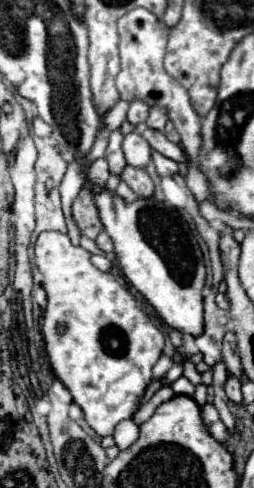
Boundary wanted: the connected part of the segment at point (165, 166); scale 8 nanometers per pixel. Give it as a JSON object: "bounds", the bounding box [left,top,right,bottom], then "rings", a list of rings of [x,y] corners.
{"bounds":[152,153,178,177],"rings":[[[152,153],[152,161],[156,163],[156,171],[160,177],[172,177],[178,173],[178,163],[174,163],[172,159],[166,159],[160,153]]]}

